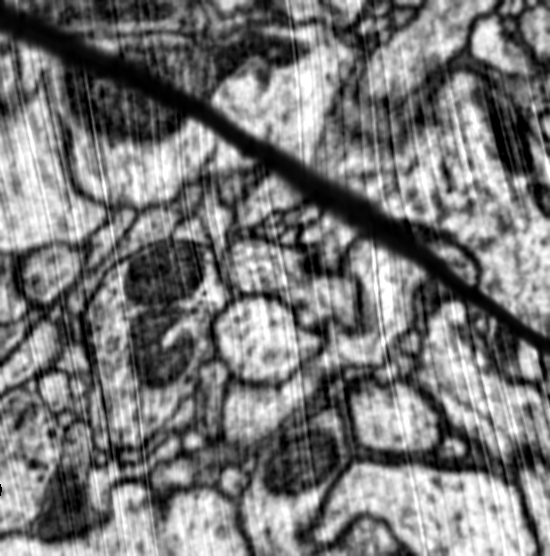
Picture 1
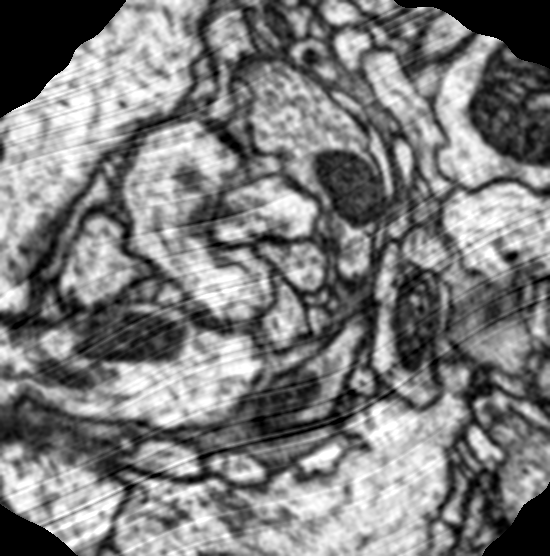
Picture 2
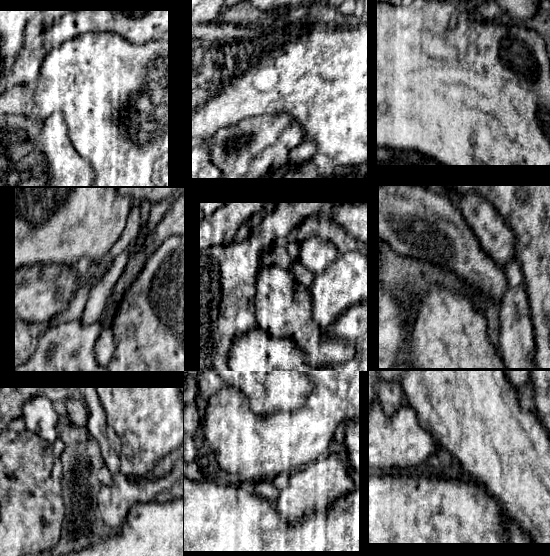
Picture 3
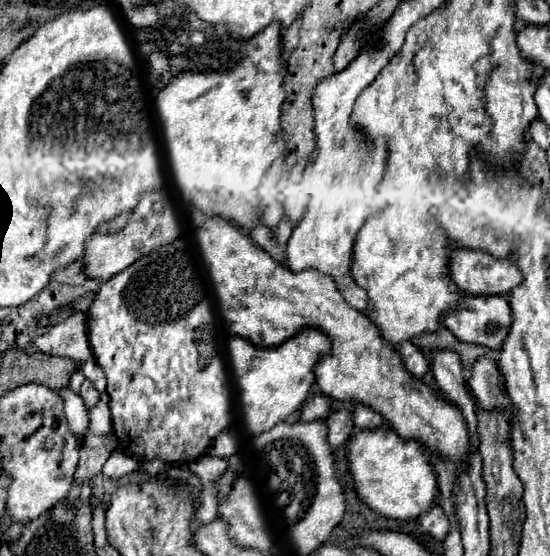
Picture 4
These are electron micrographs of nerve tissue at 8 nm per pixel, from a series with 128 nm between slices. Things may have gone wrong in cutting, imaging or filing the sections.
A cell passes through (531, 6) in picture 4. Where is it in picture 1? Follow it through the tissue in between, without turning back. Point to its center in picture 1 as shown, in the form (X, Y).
(513, 6)

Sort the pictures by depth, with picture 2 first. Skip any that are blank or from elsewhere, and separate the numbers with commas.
2, 3, 1, 4

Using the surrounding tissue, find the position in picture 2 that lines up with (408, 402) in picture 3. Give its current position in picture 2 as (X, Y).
(111, 308)

